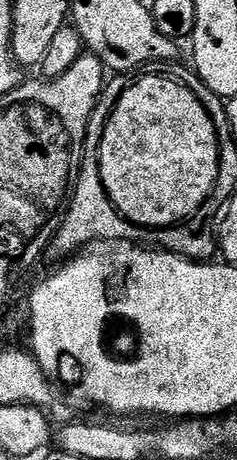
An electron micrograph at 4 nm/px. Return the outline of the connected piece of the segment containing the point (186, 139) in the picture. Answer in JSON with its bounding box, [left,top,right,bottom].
[100,75,220,229]

